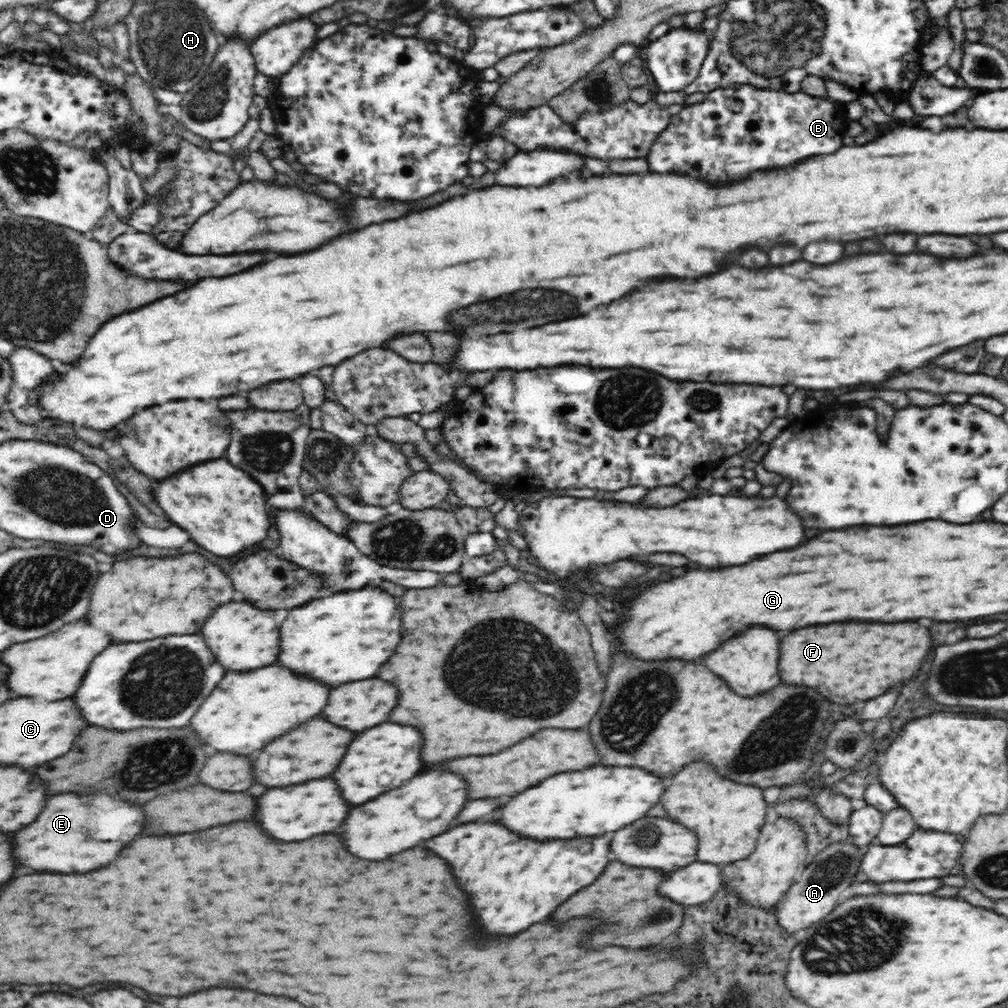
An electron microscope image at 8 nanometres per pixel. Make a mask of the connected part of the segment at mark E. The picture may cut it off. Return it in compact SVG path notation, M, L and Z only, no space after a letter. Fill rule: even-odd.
M98 794L52 796L50 800L46 800L46 808L38 814L38 818L32 824L14 832L12 856L18 866L32 868L32 870L48 870L48 872L64 872L64 874L96 870L96 868L112 862L116 858L116 854L120 852L120 848L124 848L124 844L128 844L130 840L134 840L140 834L142 822L144 822L144 814L142 814L140 806L112 800L106 794L102 794L102 798Z

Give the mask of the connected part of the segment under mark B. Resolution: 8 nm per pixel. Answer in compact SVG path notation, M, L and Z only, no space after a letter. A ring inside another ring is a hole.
M736 84L735 86L719 85L707 93L706 99L700 103L684 104L682 110L671 116L668 128L656 140L648 158L652 172L672 172L684 170L684 174L694 174L700 178L708 178L710 182L726 182L740 176L748 176L756 170L790 166L792 160L800 160L812 154L830 154L842 146L842 134L846 130L848 118L844 116L844 104L836 106L830 100L810 96L803 91L795 94L759 88L753 84ZM740 102L742 108L738 112L730 110L728 104Z

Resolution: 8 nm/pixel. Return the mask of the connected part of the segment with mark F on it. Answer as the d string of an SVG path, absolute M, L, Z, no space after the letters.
M836 622L826 626L810 626L790 632L780 640L778 670L786 684L802 684L816 688L834 702L870 700L884 694L888 686L902 678L912 678L928 658L932 648L930 634L916 622L850 623Z

